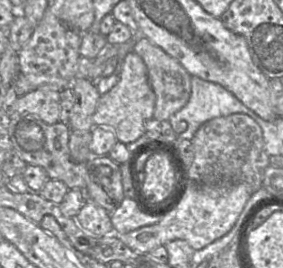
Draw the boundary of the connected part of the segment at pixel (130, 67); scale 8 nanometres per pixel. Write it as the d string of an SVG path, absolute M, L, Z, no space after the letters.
M129 52L124 59L119 81L98 100L93 115L94 125L111 128L120 143L134 142L144 134L146 122L153 118L155 101L156 96L149 84L143 59L135 52Z

